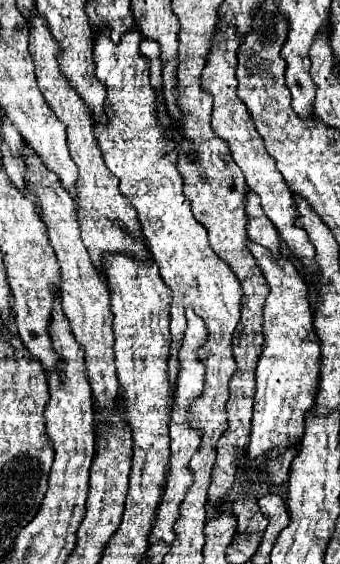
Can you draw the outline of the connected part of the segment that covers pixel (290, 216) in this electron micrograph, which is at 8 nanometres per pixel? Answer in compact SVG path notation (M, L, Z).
M233 26L225 28L225 30L217 28L215 34L213 34L213 38L211 38L211 48L209 48L207 64L205 64L203 74L201 74L201 88L207 94L213 96L213 120L211 120L211 126L215 130L215 134L229 144L231 158L243 170L247 186L253 192L259 194L263 212L269 216L269 220L275 224L275 228L279 230L279 234L283 236L283 240L287 242L287 246L291 248L291 252L303 264L303 270L305 270L305 276L307 276L307 284L311 288L309 300L311 300L311 304L315 304L319 290L313 284L313 278L309 276L309 274L317 272L317 266L315 266L315 248L309 242L307 232L303 228L295 226L295 218L297 218L297 210L295 208L297 208L297 204L295 204L293 192L289 190L289 186L285 184L281 172L277 170L275 160L267 154L261 136L255 132L255 124L249 120L247 108L241 104L241 100L237 96L235 68L237 68L237 48L239 48L239 44L241 44L241 38L237 36L237 30Z

